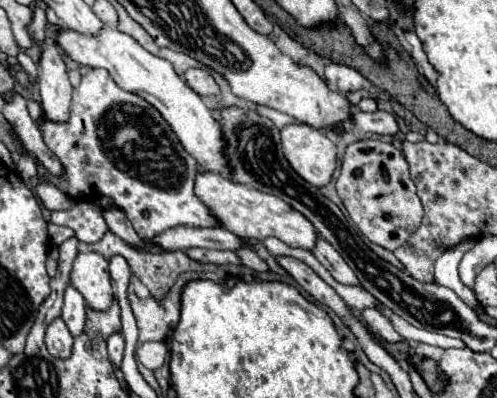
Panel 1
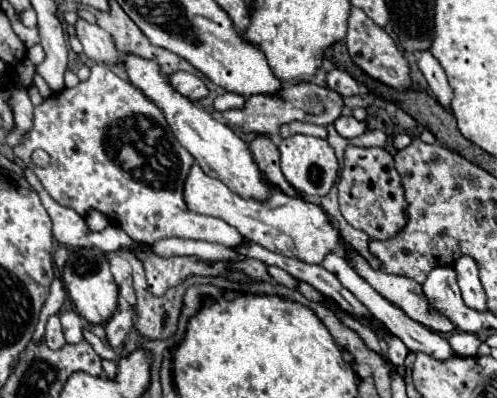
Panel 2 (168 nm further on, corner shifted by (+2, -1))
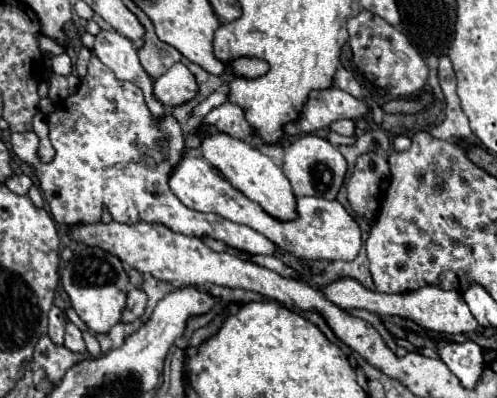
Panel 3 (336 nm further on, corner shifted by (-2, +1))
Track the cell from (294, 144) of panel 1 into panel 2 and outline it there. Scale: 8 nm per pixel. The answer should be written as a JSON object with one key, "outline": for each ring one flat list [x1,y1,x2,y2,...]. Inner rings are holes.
{"outline":[[291,136,285,138,279,144,279,152,281,152,281,170,283,176,287,178,287,182,303,196,311,198,311,196,325,196,329,194,331,186,337,180,337,172,339,172,339,162,335,158,333,148,327,144,327,140,321,138,313,138,313,136]]}

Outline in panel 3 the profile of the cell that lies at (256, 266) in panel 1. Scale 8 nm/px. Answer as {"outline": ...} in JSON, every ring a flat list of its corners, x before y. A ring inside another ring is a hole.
{"outline":[[351,278,333,280,327,286,321,286,321,290,329,302,335,302,335,306,343,306,345,310,363,308,363,310,369,310,379,316,401,316,401,318,413,320,417,326,421,326,425,330,433,330,433,332,447,334,447,336,449,334,467,334,467,332,475,332,479,328,471,310,465,304,463,296,457,290,439,290,439,286,423,286,415,292,407,292,407,294,381,294,381,292,367,290,365,286,361,286,359,282,355,282]]}

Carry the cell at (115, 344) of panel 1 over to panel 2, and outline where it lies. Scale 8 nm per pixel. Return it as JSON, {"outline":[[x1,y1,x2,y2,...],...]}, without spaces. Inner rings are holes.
{"outline":[[129,306,127,310,117,310,105,324,105,332,107,332,107,340,111,348,121,346,123,340,127,338,129,330,133,328,133,314,135,314,133,306]]}

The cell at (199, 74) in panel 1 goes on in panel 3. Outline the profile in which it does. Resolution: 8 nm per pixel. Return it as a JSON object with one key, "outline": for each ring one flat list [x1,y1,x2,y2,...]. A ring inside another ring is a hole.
{"outline":[[175,64,167,74,163,74,155,86,153,96,165,106,179,106,193,100,199,92,195,76,185,64]]}

